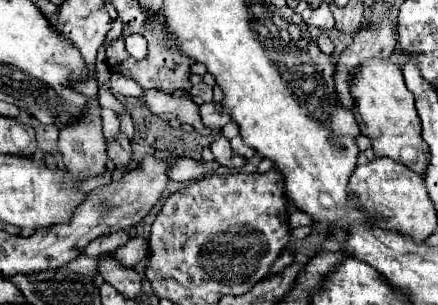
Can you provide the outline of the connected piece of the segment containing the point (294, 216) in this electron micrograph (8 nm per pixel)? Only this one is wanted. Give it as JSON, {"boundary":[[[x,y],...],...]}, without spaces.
{"boundary":[[[295,210],[295,212],[291,212],[291,214],[289,214],[289,224],[291,224],[293,228],[297,228],[297,226],[311,226],[311,224],[313,224],[313,220],[311,220],[305,212]]]}

